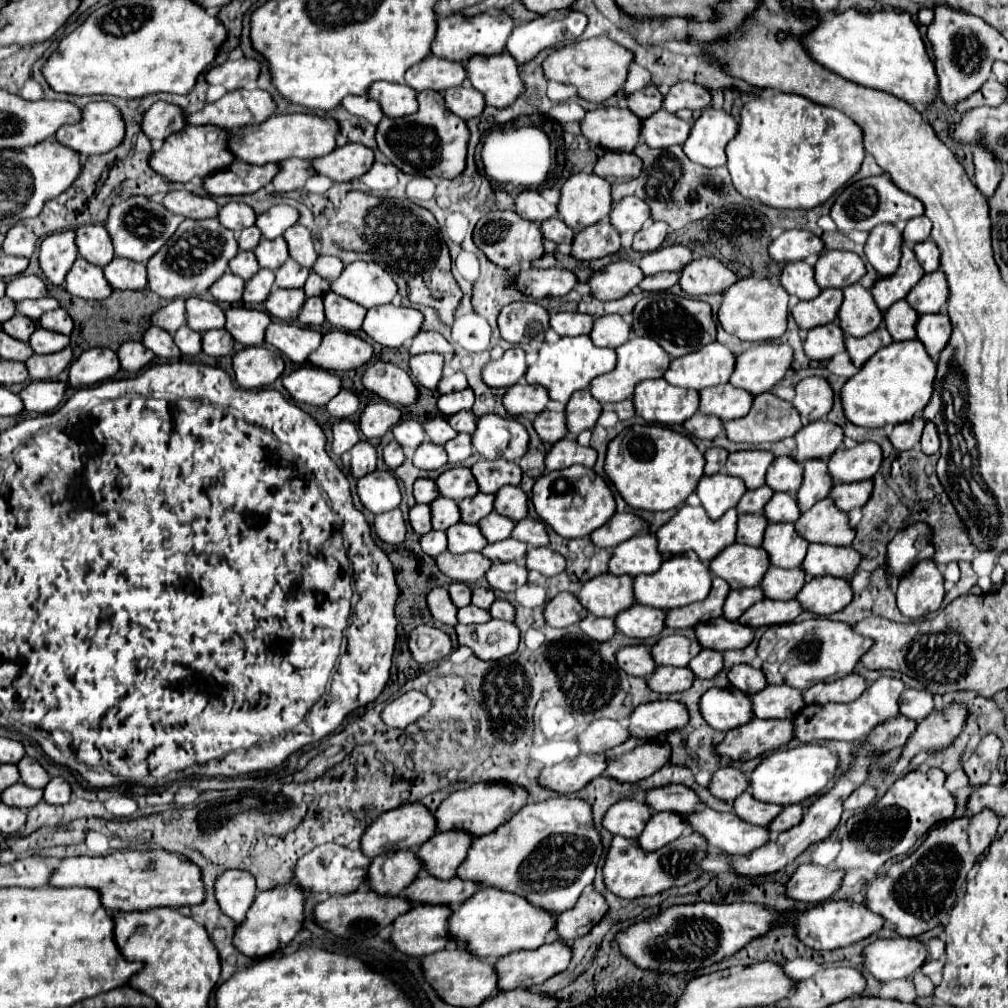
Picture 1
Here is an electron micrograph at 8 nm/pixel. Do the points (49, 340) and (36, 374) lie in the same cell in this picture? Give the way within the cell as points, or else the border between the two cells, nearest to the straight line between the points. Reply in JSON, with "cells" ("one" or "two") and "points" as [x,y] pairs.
{"cells":"two","points":[[34,354],[53,354],[57,353],[57,351],[62,351],[65,347],[70,346]]}

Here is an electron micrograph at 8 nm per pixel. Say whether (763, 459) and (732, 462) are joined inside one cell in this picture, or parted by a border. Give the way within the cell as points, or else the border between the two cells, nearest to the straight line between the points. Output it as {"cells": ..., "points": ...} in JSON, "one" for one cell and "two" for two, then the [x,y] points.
{"cells":"one","points":[[747,455]]}

